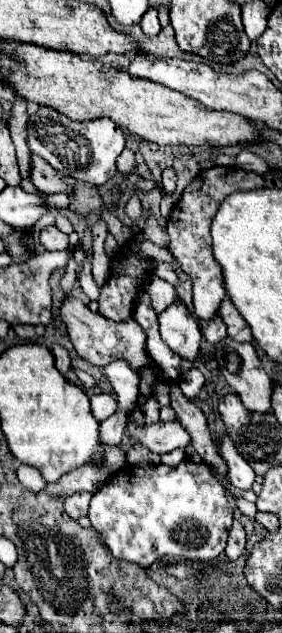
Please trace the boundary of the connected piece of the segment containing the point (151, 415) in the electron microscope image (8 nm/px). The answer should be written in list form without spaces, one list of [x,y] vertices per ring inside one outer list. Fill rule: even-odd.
[[[150,398],[150,400],[146,400],[146,402],[142,402],[142,400],[138,400],[138,402],[142,404],[142,408],[144,408],[144,412],[146,412],[146,424],[158,422],[158,410],[160,410],[160,404],[158,404],[154,398]]]

